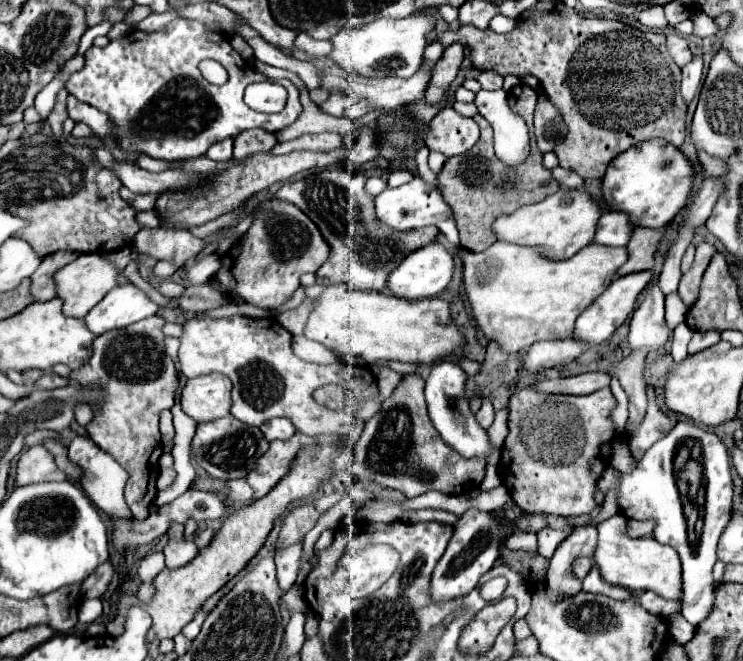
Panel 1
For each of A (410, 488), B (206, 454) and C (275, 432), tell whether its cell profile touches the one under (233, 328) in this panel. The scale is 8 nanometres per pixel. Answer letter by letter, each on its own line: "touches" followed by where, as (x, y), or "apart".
A: touches (360, 433)
B: touches (243, 421)
C: touches (278, 417)

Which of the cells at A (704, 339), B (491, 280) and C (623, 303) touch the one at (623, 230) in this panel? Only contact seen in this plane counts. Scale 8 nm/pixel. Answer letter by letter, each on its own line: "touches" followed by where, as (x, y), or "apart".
A: apart
B: touches (609, 245)
C: apart

